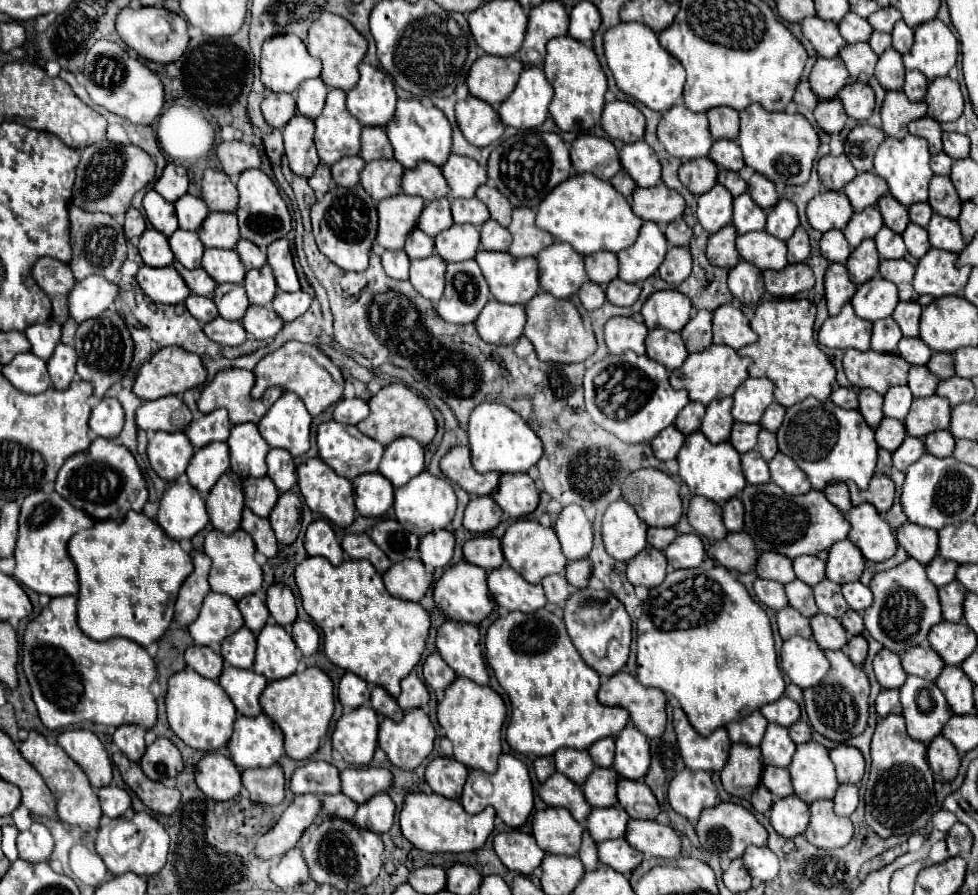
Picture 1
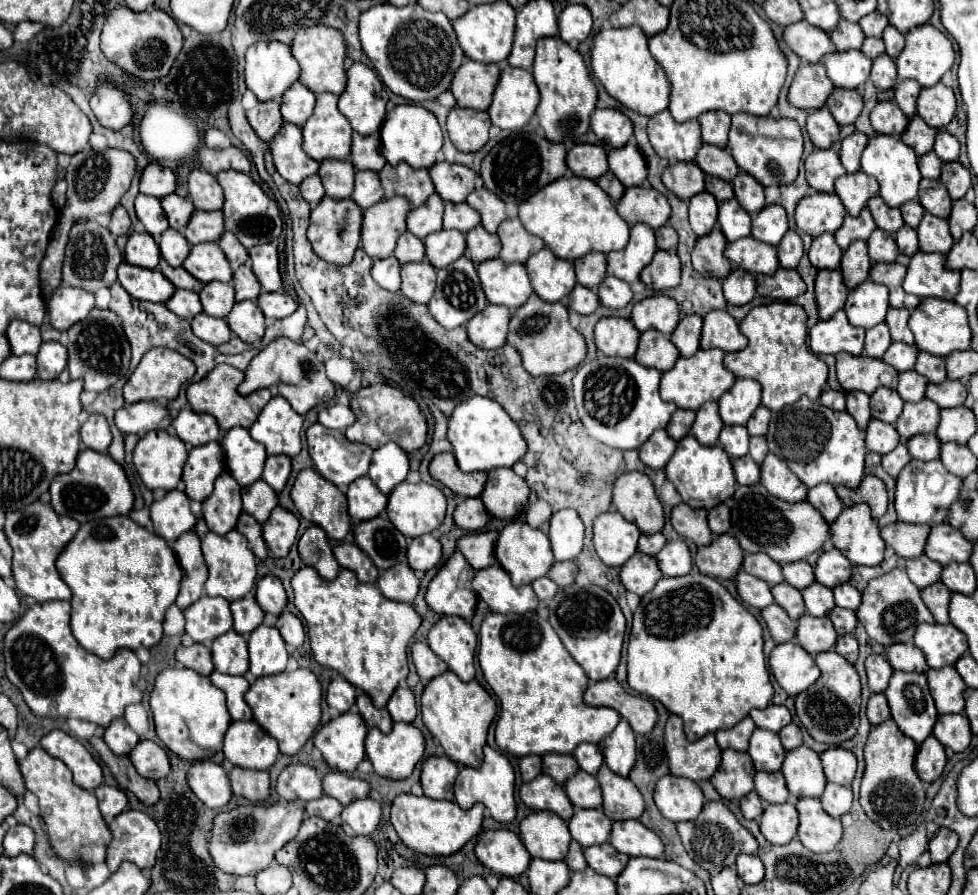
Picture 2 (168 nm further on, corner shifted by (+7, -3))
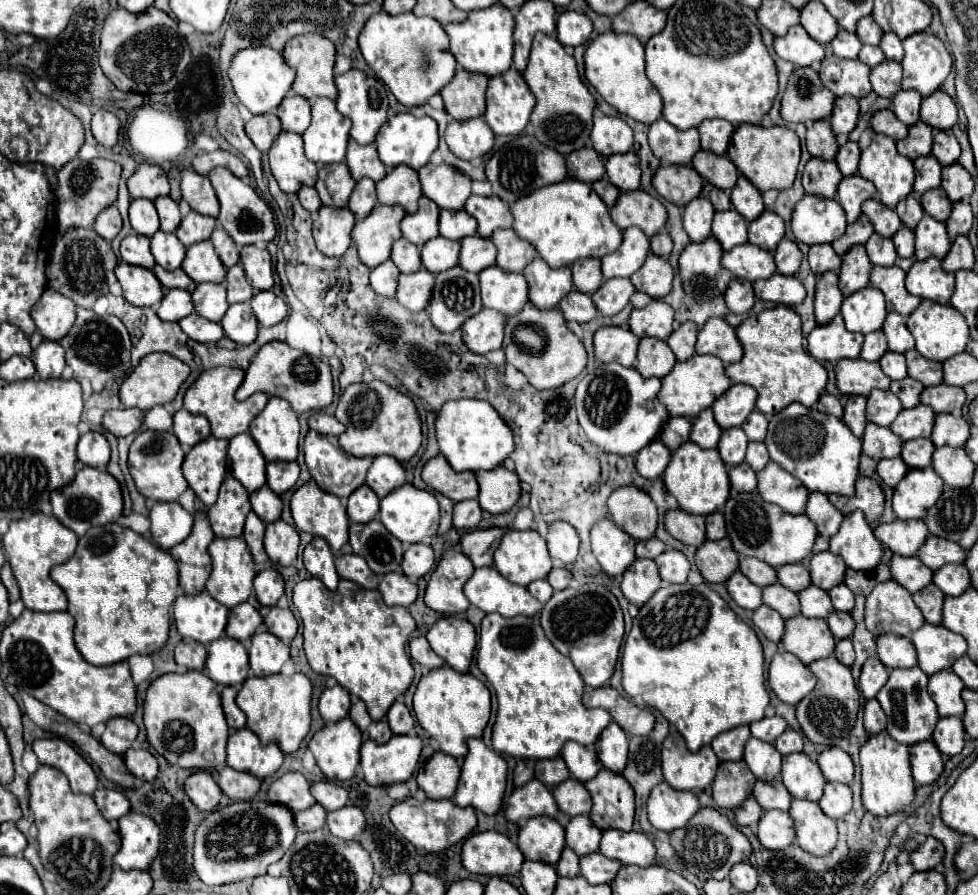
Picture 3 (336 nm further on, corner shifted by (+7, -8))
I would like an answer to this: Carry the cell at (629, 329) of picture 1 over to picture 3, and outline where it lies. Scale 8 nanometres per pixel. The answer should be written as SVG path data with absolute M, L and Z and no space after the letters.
M601 327L595 331L593 347L595 359L601 363L621 363L625 367L635 365L639 339L625 327Z

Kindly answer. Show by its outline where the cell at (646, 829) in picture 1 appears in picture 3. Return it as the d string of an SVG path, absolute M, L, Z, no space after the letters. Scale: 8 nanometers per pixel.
M607 829L603 831L599 853L617 859L621 865L637 865L649 867L655 863L655 847L645 837L645 833L635 831L621 831L621 829Z

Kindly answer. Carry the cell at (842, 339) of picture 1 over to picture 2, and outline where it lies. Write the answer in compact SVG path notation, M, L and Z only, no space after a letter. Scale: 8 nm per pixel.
M845 310L835 312L829 320L819 320L809 330L809 346L815 354L861 354L865 330L849 324Z

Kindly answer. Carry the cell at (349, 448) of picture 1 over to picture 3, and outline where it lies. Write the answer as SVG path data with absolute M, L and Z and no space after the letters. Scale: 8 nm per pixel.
M309 431L305 435L303 453L305 453L305 465L307 465L309 473L311 473L311 477L315 479L315 483L323 491L327 491L327 493L331 493L331 495L335 495L339 499L343 499L343 497L347 499L357 487L361 487L365 483L367 469L373 463L371 457L353 457L353 455L345 453L341 447L335 447L325 435L319 435L315 431Z

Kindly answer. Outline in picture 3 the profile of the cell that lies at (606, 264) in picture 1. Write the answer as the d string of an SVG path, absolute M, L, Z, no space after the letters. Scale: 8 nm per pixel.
M583 259L583 261L575 261L571 265L573 271L573 283L575 289L581 293L595 293L595 289L599 289L599 285L603 283L603 273L601 273L601 261L599 259Z

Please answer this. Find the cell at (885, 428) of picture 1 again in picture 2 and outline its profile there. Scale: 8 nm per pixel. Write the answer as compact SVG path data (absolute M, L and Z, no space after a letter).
M871 420L871 424L867 426L867 450L877 452L877 454L887 454L891 452L897 444L899 444L899 434L897 430L881 420Z

